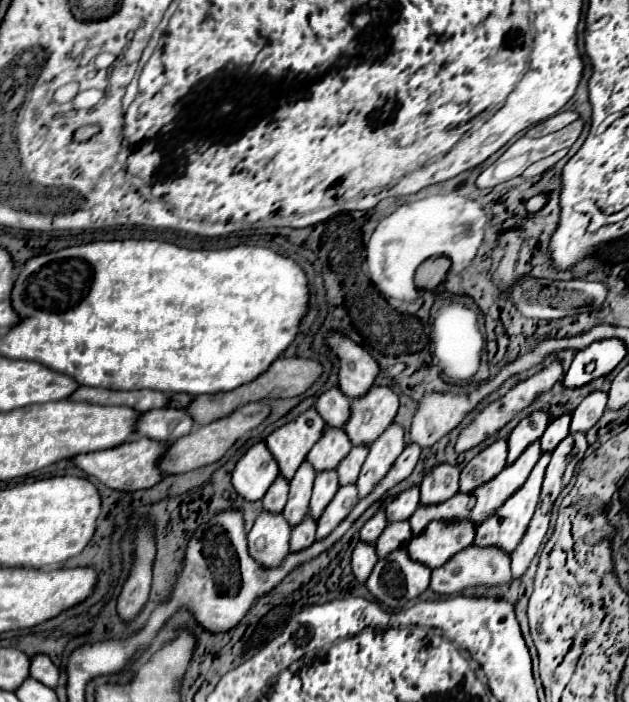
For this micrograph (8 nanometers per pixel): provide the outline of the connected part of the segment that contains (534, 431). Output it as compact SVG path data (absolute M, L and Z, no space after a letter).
M537 411L529 419L521 419L509 437L507 463L515 463L515 459L519 459L519 453L523 453L531 443L539 441L547 425L549 425L549 417L545 411Z

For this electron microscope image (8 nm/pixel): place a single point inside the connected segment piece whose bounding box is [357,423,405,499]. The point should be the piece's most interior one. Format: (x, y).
(381, 457)

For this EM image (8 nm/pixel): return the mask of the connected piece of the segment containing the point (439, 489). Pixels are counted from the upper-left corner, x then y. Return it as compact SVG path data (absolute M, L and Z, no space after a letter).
M439 465L421 483L421 505L439 505L459 493L459 469L451 465Z

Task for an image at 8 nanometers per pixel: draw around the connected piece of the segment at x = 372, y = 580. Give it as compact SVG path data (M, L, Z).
M405 549L395 551L387 559L379 559L371 577L367 579L367 589L373 597L393 611L403 609L411 599L427 591L431 581L431 569L411 561Z

